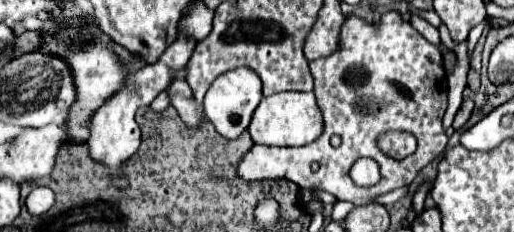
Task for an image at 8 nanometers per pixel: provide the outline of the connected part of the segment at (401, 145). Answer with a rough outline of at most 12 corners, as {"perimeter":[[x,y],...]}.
{"perimeter":[[385,132],[377,146],[395,160],[415,152],[407,132]]}

